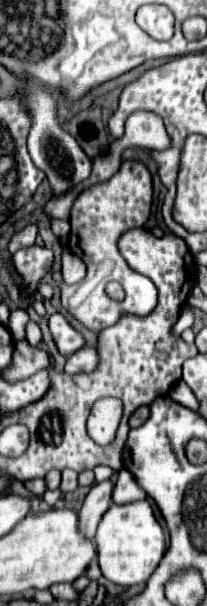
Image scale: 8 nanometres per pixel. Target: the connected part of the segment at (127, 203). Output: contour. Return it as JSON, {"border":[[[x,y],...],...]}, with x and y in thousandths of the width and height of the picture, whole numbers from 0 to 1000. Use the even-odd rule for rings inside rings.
{"border":[[[633,266],[633,295],[614,295],[614,309],[536,309],[536,302],[507,299],[507,302],[449,305],[440,312],[401,315],[353,338],[333,411],[420,434],[420,457],[411,457],[411,437],[304,441],[304,460],[290,447],[251,455],[295,477],[304,508],[440,546],[488,546],[507,540],[556,536],[575,530],[575,520],[594,520],[594,517],[710,520],[710,517],[729,517],[729,510],[749,510],[758,477],[749,477],[739,464],[710,460],[700,454],[643,447],[565,411],[565,394],[585,391],[594,381],[643,378],[643,375],[691,375],[691,368],[720,361],[729,325],[739,325],[739,302],[729,302],[729,289],[720,289],[710,276],[671,266]],[[382,361],[401,365],[401,371],[353,371],[353,365],[382,365]],[[527,464],[565,464],[594,470],[594,477],[604,477],[594,500],[565,500],[517,490],[507,470]],[[353,467],[372,467],[362,477],[333,472]]]}

